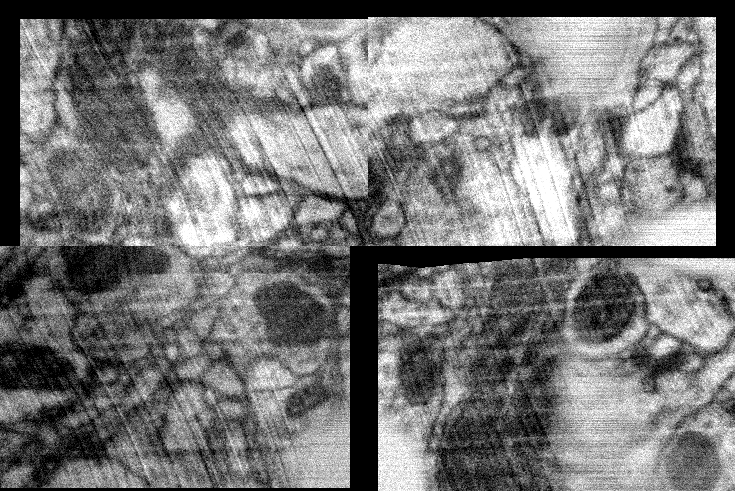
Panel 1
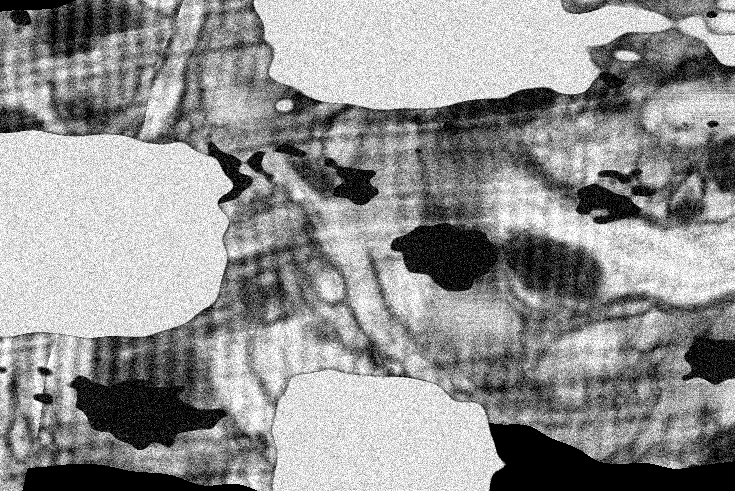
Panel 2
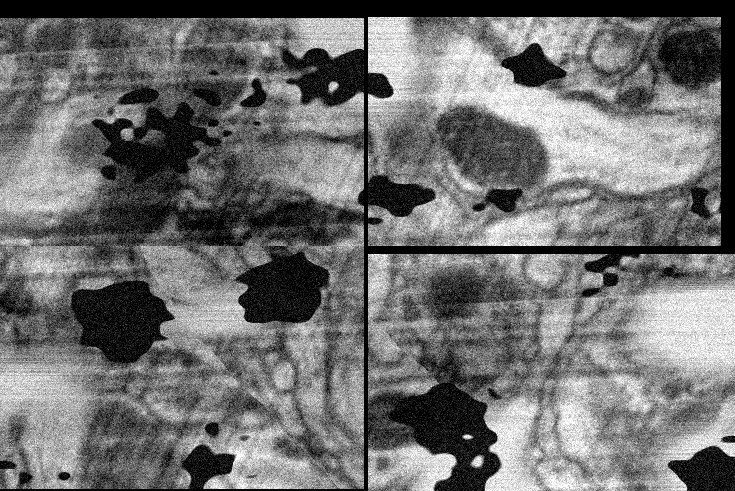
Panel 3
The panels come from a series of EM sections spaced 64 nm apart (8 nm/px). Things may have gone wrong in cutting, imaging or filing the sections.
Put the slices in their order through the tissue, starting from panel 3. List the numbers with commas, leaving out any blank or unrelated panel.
3, 2, 1

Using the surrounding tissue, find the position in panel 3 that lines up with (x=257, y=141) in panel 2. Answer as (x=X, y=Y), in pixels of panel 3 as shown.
(x=612, y=483)

